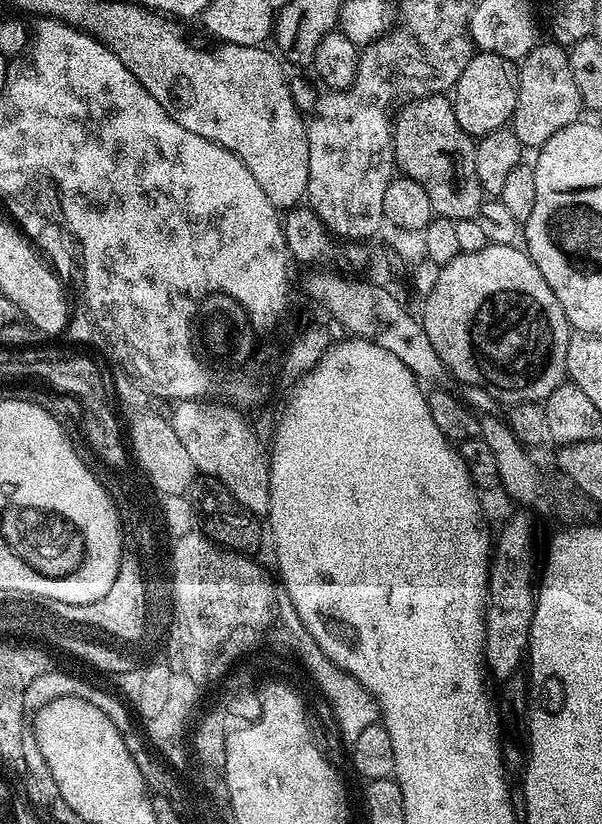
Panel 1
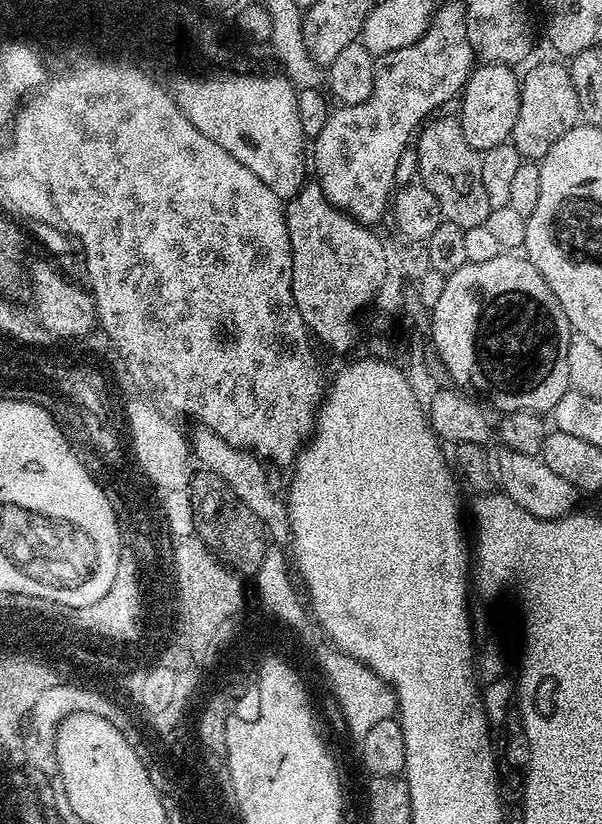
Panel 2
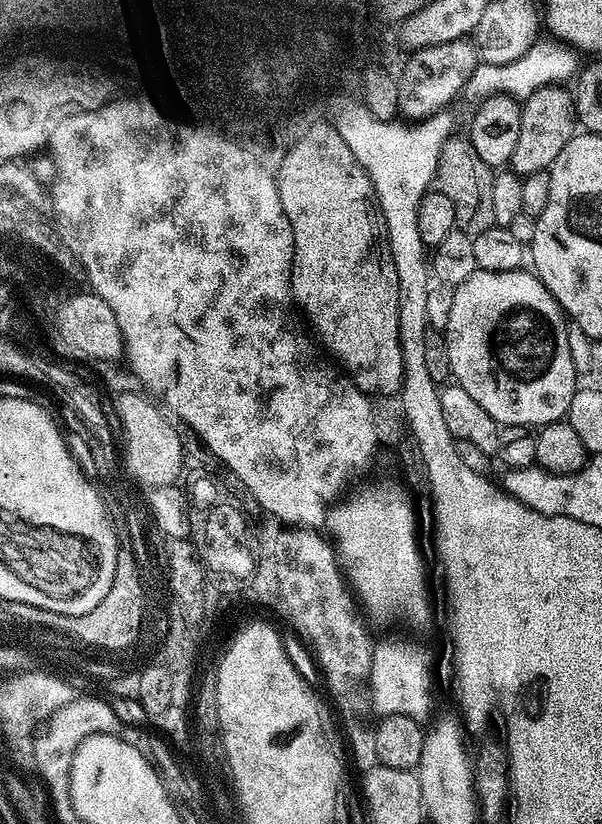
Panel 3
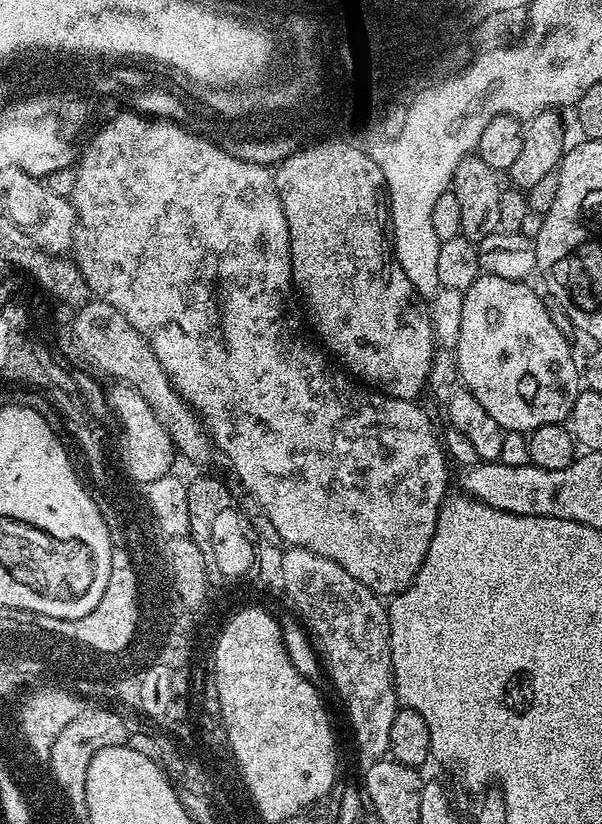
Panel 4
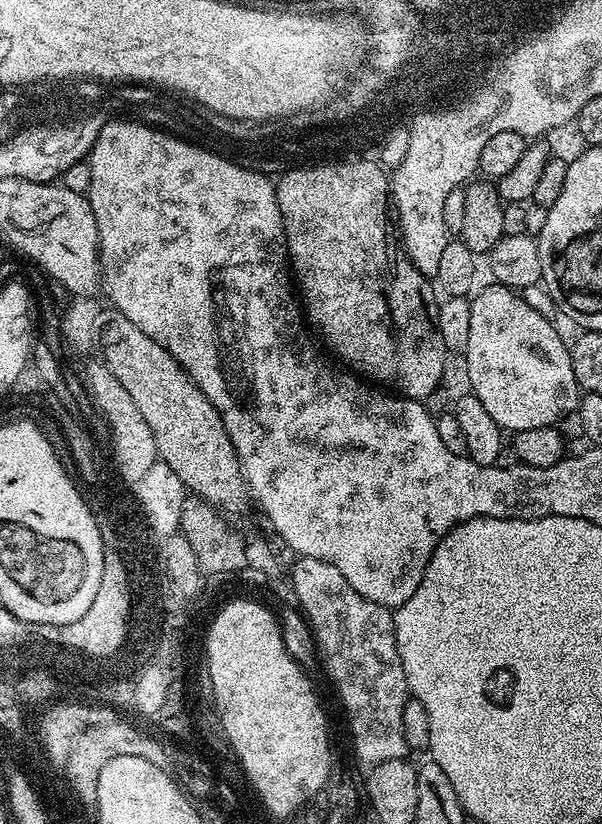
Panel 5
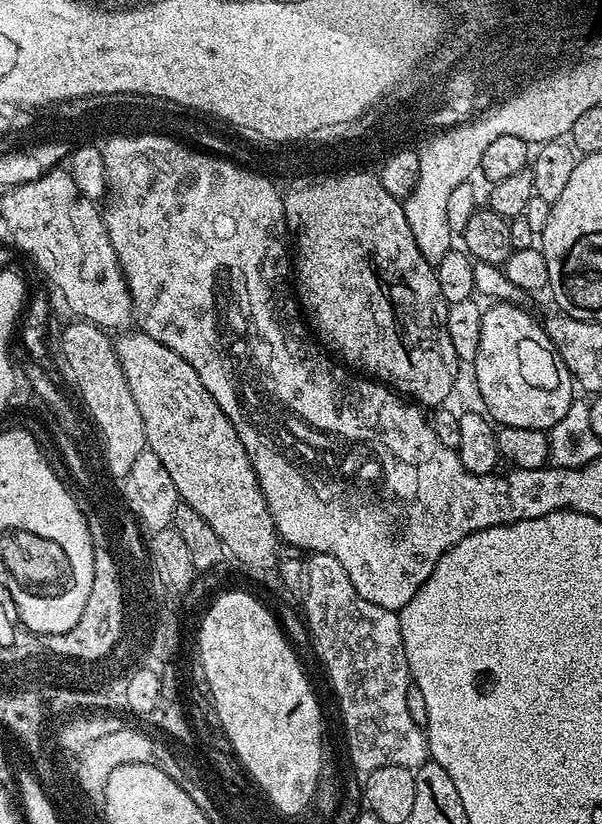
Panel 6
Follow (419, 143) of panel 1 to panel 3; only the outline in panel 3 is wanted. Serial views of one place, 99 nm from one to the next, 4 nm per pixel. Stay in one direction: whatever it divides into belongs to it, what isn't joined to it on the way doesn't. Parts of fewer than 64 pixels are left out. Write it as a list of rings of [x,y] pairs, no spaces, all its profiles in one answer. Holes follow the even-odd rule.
[[[449,135],[440,145],[434,184],[439,192],[450,198],[450,202],[454,202],[456,228],[473,237],[482,234],[482,230],[490,230],[496,224],[492,185],[494,169],[482,162],[482,158],[478,158],[478,150],[474,150],[471,140],[460,136]]]

